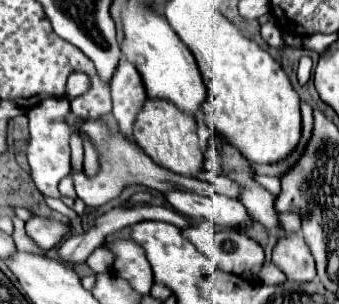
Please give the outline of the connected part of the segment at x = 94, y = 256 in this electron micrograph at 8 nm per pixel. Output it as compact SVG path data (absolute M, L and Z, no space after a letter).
M99 246L97 250L91 252L91 256L87 258L87 264L89 264L89 268L91 268L95 274L109 272L109 270L111 270L111 264L113 264L113 254L111 254L107 248Z

